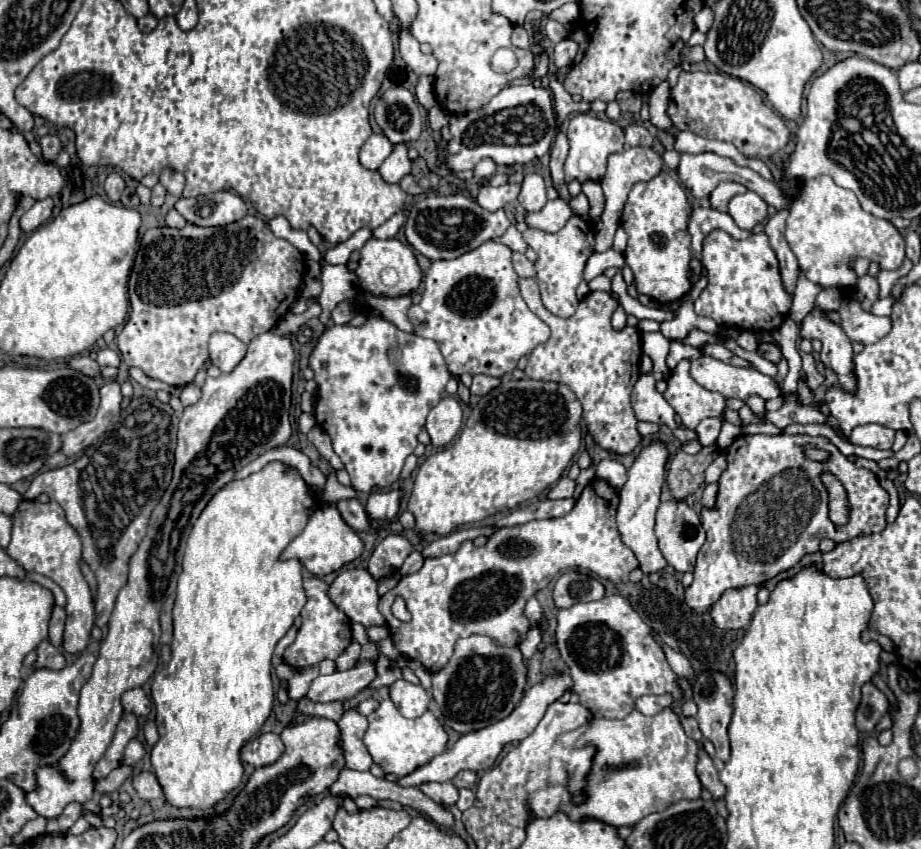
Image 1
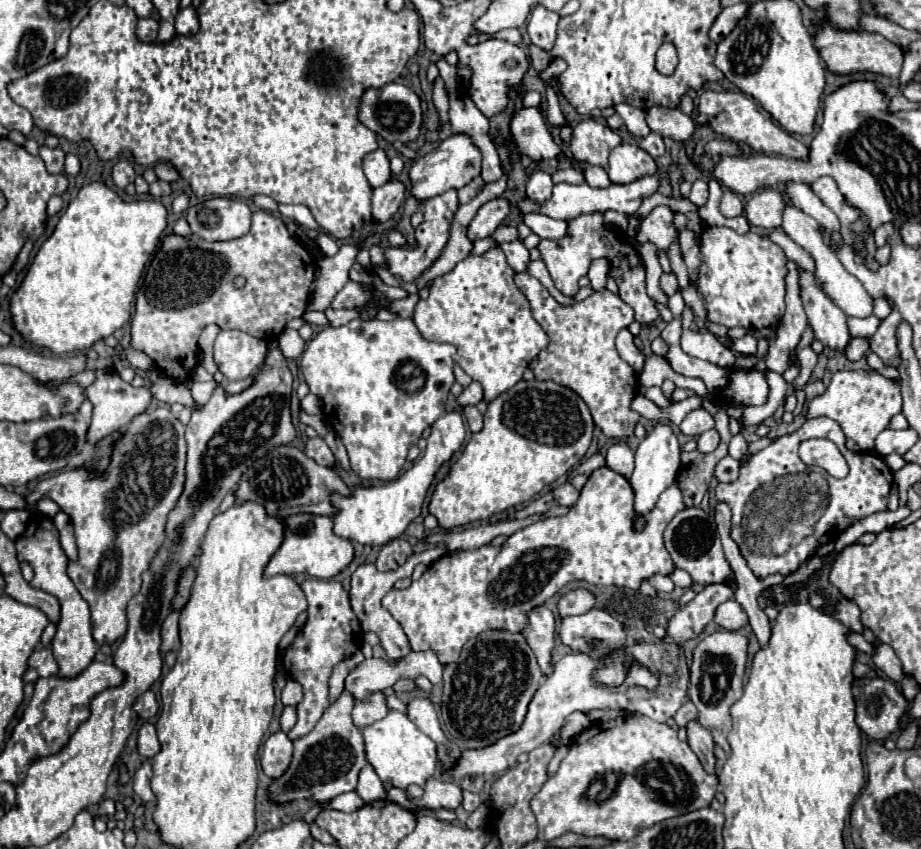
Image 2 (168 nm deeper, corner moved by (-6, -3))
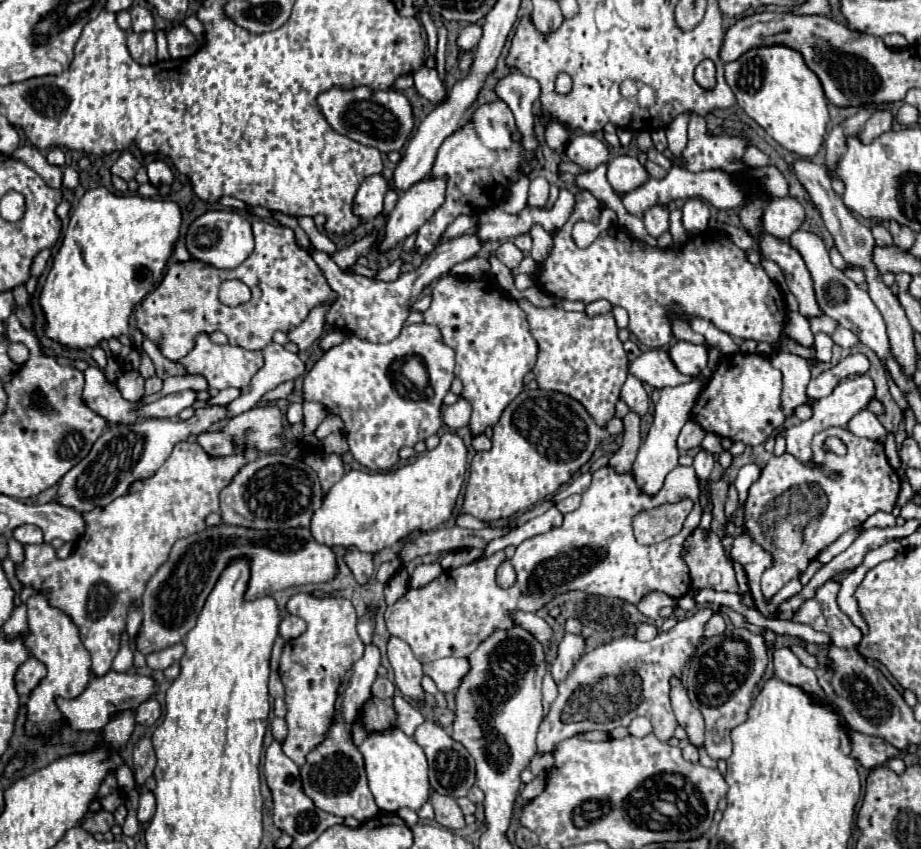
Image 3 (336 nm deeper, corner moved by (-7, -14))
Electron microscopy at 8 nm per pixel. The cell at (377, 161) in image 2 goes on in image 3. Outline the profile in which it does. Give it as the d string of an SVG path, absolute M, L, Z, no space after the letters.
M373 174L373 176L365 178L365 182L361 184L361 188L357 192L355 204L353 204L363 222L373 220L377 214L381 214L387 188L389 188L389 182L385 180L383 174Z

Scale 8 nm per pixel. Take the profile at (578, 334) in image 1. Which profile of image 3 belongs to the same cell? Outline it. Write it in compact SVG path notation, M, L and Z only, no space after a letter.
M527 298L519 300L525 310L533 338L539 344L537 364L533 368L541 390L555 390L581 402L597 426L605 428L615 416L615 404L621 398L621 386L627 378L627 354L619 340L613 314L587 316L585 312L567 312L563 308L539 308Z

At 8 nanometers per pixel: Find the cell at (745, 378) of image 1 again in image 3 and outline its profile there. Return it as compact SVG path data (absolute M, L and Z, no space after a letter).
M665 348L643 352L637 358L637 370L631 370L631 366L629 366L629 372L633 376L637 376L641 382L647 382L655 388L679 386L679 384L687 384L693 380L693 376L681 374L677 370L677 366L673 364L673 360L669 358L669 352Z

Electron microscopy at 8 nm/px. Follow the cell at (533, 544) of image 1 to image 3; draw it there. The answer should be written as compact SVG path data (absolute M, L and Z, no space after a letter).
M677 466L671 470L665 486L655 498L641 494L631 474L617 474L611 468L601 468L593 474L591 486L583 492L581 506L565 514L559 528L533 536L517 546L511 558L511 566L517 574L513 586L501 588L497 584L497 568L507 560L505 552L495 552L467 566L443 570L441 576L427 586L409 588L401 600L387 606L387 630L391 636L405 640L415 658L425 664L445 656L467 658L493 630L511 630L515 612L537 612L555 596L571 590L621 598L629 604L639 604L651 590L681 598L691 588L689 570L685 562L681 562L681 546L699 526L701 508L695 506L679 534L653 546L641 546L635 540L633 518L643 510L675 504L683 498L691 498L695 504L699 498L699 480L691 466Z

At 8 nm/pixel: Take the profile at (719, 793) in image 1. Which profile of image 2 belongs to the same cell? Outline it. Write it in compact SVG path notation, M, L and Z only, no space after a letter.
M696 719L690 721L686 725L686 733L688 733L688 745L692 747L692 751L698 755L700 763L704 765L704 769L708 773L714 773L714 763L716 763L716 757L714 757L714 741L712 741L712 735L708 729L704 729Z

